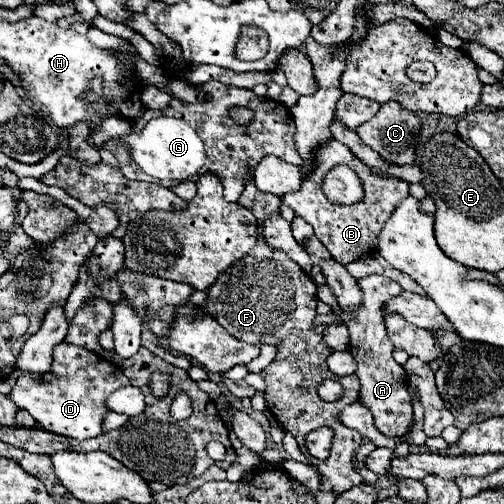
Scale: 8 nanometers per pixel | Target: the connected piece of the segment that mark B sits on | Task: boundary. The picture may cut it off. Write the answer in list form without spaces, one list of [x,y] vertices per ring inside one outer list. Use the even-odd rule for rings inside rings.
[[[331,140],[331,144],[325,144],[323,148],[319,148],[319,152],[315,152],[315,162],[317,162],[317,168],[315,168],[315,172],[311,172],[311,176],[303,178],[301,190],[293,192],[293,194],[286,194],[281,200],[287,206],[291,206],[297,216],[305,218],[305,222],[309,222],[313,226],[315,236],[323,242],[323,246],[329,250],[329,254],[339,264],[347,266],[349,262],[357,260],[359,256],[375,250],[377,236],[379,236],[383,224],[387,222],[387,216],[391,216],[391,212],[397,208],[397,204],[399,204],[399,200],[403,200],[403,196],[409,196],[409,184],[405,180],[399,180],[395,176],[387,176],[379,170],[369,168],[365,162],[361,162],[357,156],[353,156],[353,152],[345,144],[341,144],[337,140]],[[341,164],[349,166],[359,176],[359,180],[363,184],[363,200],[361,202],[333,204],[325,198],[323,178],[331,168],[341,166]]]

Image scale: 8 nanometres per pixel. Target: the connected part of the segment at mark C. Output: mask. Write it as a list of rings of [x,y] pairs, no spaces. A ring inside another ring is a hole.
[[[385,102],[385,104],[381,104],[379,112],[371,120],[363,122],[357,128],[357,134],[367,146],[371,146],[375,152],[379,152],[385,160],[391,160],[393,164],[399,164],[399,166],[413,164],[415,162],[417,136],[421,134],[421,120],[419,120],[417,114],[403,108],[401,104]]]

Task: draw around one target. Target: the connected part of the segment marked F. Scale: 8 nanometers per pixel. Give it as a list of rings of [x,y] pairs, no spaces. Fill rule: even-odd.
[[[259,236],[257,246],[245,258],[237,260],[231,268],[227,268],[227,272],[223,272],[223,276],[219,276],[219,280],[207,290],[205,304],[197,306],[195,312],[205,312],[213,316],[231,336],[241,342],[257,346],[277,346],[275,360],[265,370],[261,370],[261,378],[265,380],[267,408],[277,418],[277,422],[295,436],[305,456],[309,456],[305,448],[305,436],[321,426],[332,428],[333,440],[329,458],[315,460],[309,456],[309,464],[313,464],[323,476],[319,490],[341,494],[363,482],[363,478],[353,466],[353,454],[363,444],[363,436],[357,430],[345,428],[337,420],[337,414],[345,406],[359,399],[360,382],[355,374],[337,378],[325,368],[325,360],[333,350],[323,340],[325,328],[313,330],[313,320],[317,316],[315,306],[317,286],[311,276],[305,274],[295,262],[291,262],[285,252],[273,250],[271,246],[267,246],[265,238]],[[327,376],[341,380],[345,388],[345,394],[337,402],[323,402],[317,396],[317,386],[321,378]]]

